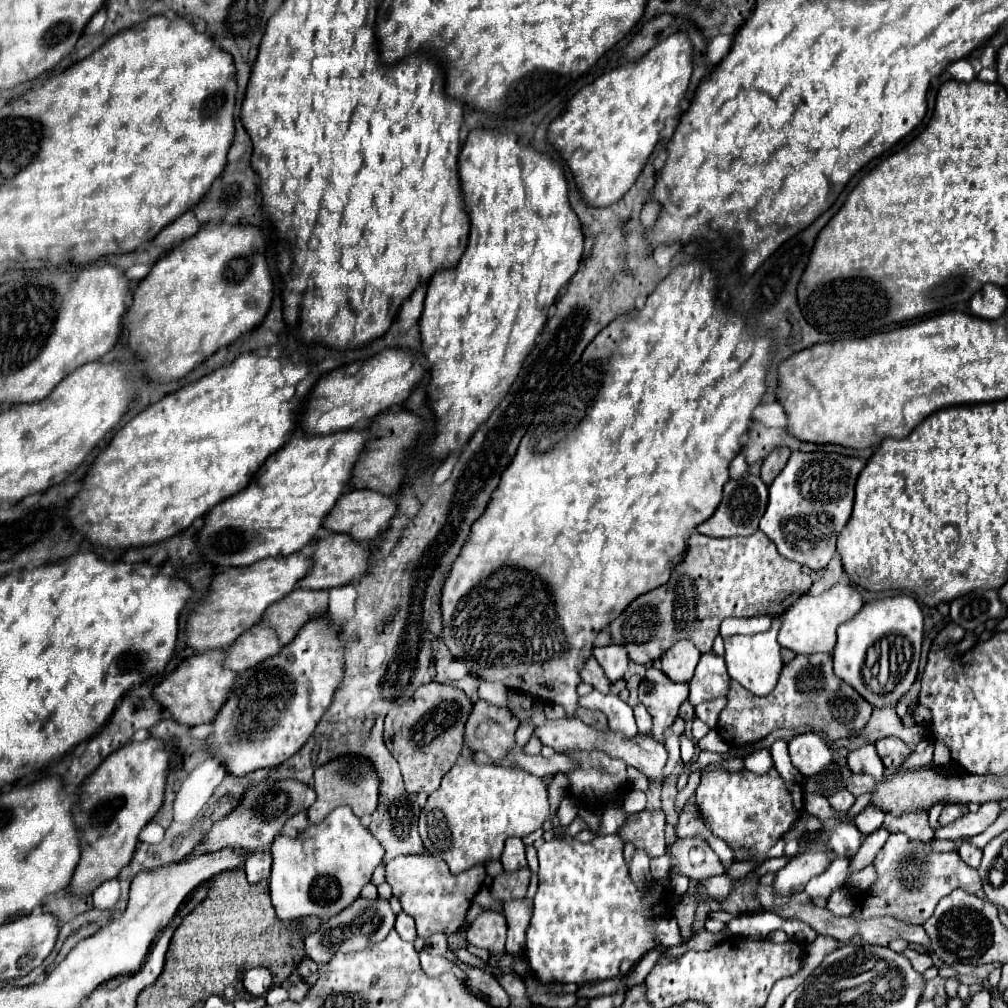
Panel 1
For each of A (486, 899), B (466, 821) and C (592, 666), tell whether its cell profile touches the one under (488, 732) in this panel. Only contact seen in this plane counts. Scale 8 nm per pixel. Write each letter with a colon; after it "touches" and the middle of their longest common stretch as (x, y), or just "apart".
A: apart
B: touches (495, 761)
C: apart

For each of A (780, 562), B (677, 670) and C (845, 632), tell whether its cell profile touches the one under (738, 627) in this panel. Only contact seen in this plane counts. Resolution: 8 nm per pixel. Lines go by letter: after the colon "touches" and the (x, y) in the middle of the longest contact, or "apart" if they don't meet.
A: touches (743, 617)
B: apart
C: apart

